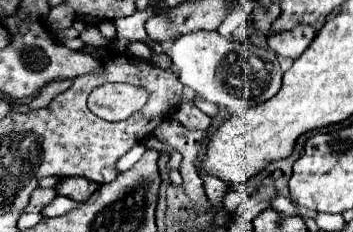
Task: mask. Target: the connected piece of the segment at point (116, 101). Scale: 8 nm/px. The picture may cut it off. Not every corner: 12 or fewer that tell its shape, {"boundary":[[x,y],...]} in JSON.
{"boundary":[[106,83],[88,97],[102,119],[122,121],[140,111],[148,93]]}

